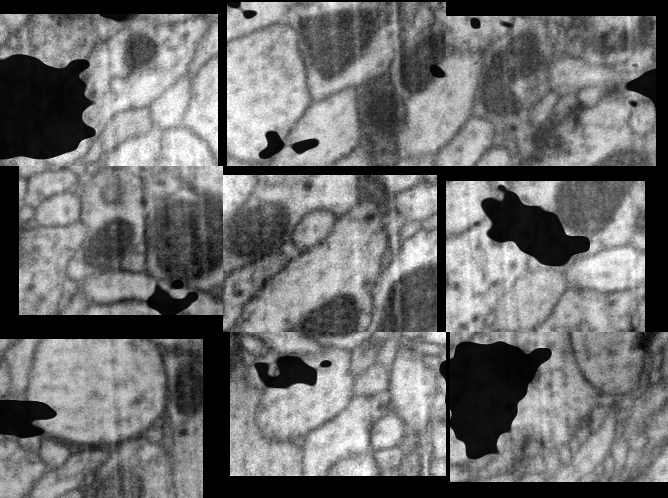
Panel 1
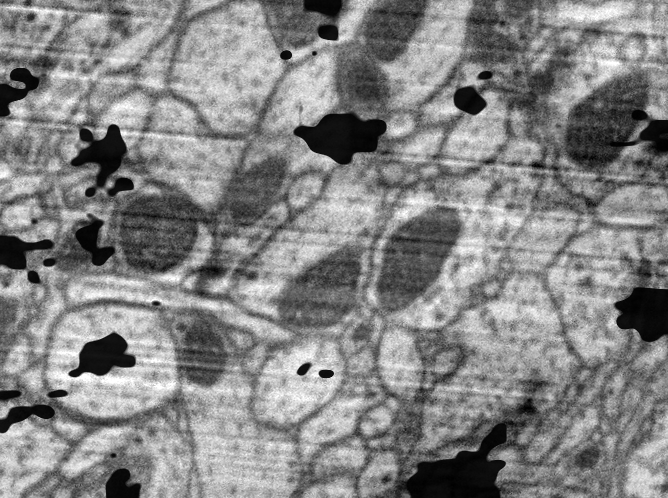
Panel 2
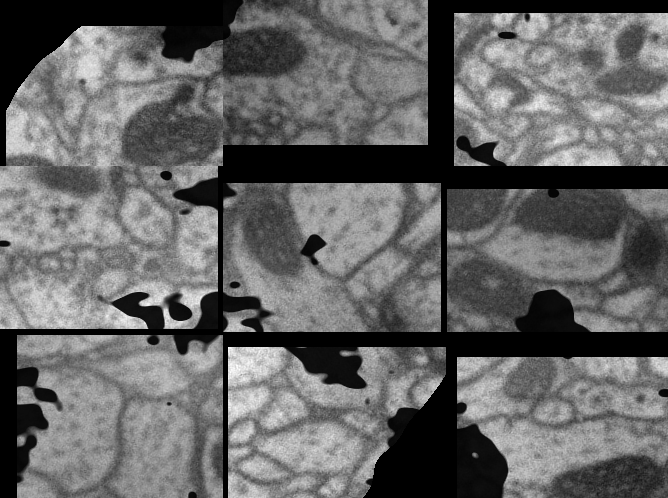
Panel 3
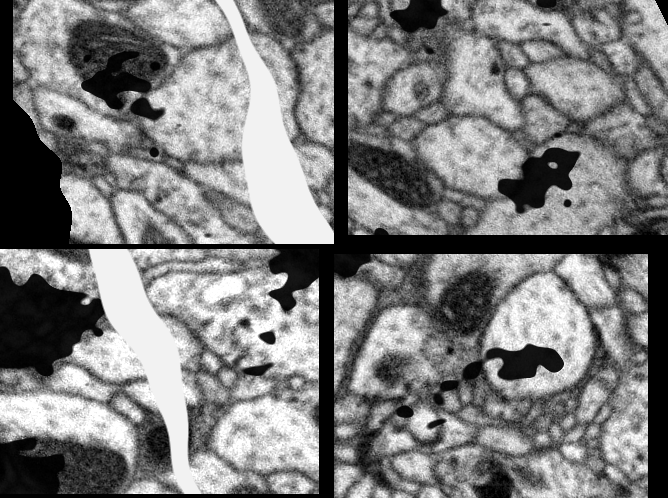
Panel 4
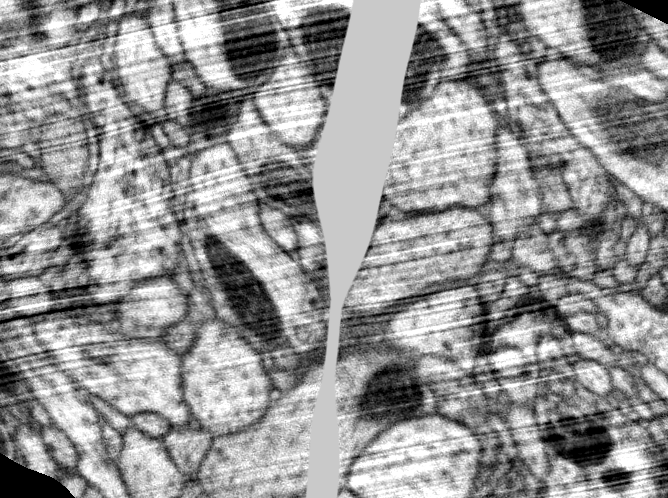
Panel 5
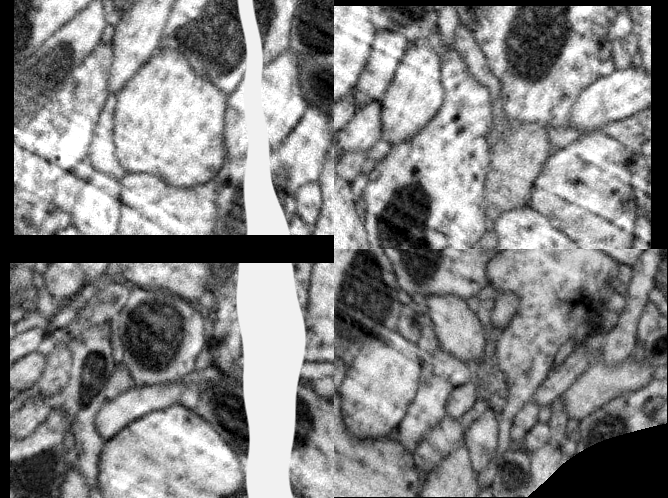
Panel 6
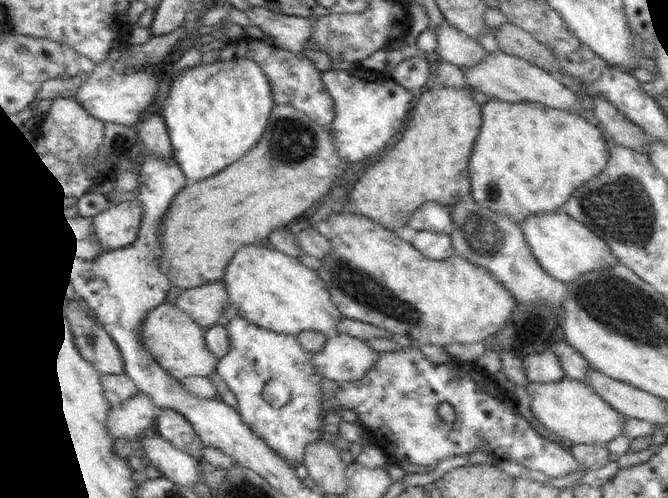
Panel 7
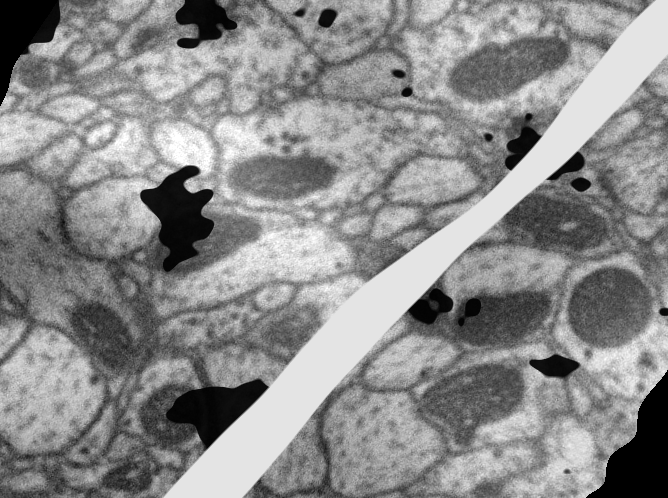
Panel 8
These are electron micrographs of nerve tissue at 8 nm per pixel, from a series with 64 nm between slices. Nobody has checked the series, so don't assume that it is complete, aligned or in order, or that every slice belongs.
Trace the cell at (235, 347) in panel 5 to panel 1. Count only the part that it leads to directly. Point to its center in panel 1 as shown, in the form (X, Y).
(309, 390)

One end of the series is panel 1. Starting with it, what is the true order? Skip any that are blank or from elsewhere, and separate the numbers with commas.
1, 2, 6, 8, 3, 4, 5, 7

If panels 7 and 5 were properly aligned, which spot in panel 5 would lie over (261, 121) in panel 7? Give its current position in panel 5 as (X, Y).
(413, 423)

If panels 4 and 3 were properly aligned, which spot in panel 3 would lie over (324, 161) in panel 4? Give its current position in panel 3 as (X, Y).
(157, 384)

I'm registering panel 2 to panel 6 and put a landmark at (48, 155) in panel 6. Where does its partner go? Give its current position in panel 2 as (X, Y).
(106, 47)

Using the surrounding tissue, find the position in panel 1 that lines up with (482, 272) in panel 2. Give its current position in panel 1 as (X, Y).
(469, 327)

